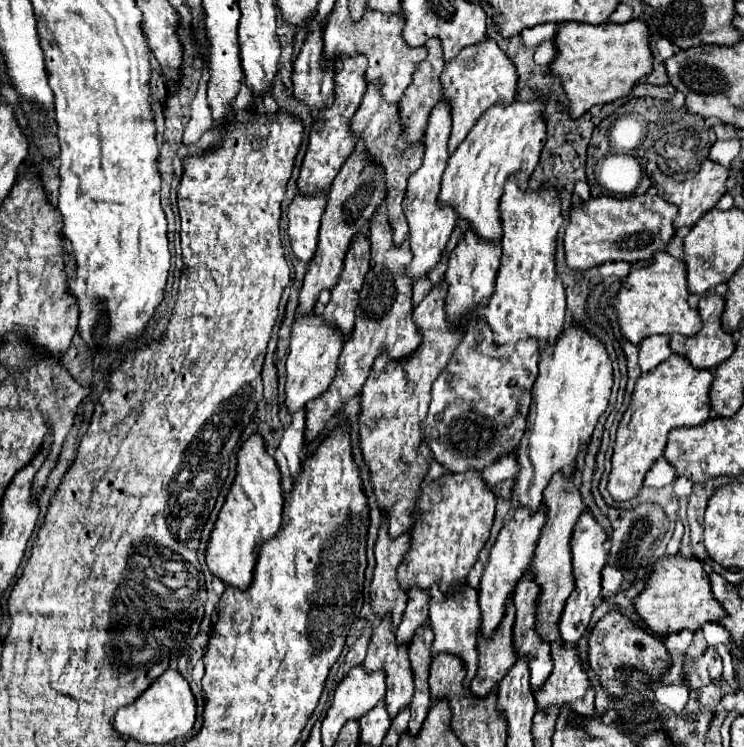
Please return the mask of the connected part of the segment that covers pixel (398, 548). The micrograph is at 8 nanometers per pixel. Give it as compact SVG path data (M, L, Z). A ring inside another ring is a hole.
M384 520L378 532L378 542L374 546L376 568L370 586L370 600L378 618L382 618L384 614L392 614L394 628L402 622L402 614L406 610L408 600L406 590L400 586L396 578L396 568L402 562L408 548L410 548L410 532L390 538L388 520Z

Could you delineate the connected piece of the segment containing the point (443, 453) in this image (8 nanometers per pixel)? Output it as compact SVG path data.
M476 320L462 338L460 346L454 350L448 366L440 372L432 384L432 402L426 418L424 438L430 446L434 458L446 466L448 472L466 472L468 468L484 470L496 458L512 452L520 438L524 436L526 416L532 400L532 384L538 376L538 356L540 344L532 338L522 338L514 344L498 346L492 340L492 330L486 320Z

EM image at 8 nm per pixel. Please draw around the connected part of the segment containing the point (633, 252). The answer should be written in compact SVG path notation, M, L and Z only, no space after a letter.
M658 194L590 198L570 214L570 224L564 236L566 262L576 270L588 270L608 260L624 260L630 264L638 260L650 260L656 252L666 250L668 242L674 238L676 216L678 208L662 200Z

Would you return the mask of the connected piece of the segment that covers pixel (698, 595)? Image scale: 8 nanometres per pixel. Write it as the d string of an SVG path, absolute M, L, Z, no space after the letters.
M682 554L660 558L654 564L652 576L646 582L644 592L634 600L636 610L644 624L656 636L668 636L680 630L696 632L706 622L718 622L726 616L722 604L712 596L710 578L704 572L704 566L696 558L686 558Z

